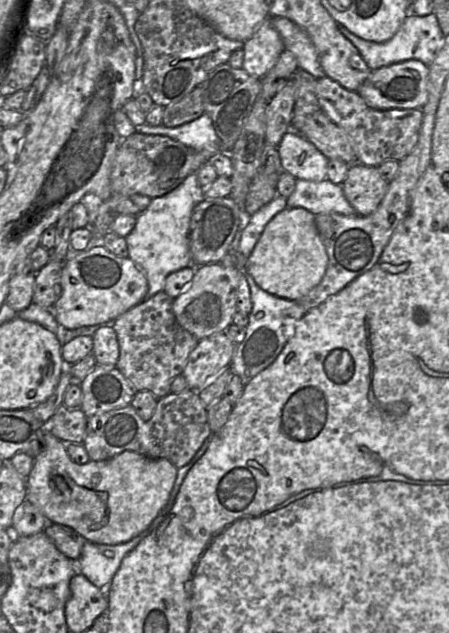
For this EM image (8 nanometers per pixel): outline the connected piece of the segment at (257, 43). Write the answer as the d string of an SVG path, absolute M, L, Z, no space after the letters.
M268 17L243 43L242 68L251 76L261 79L276 64L284 51L283 41Z

